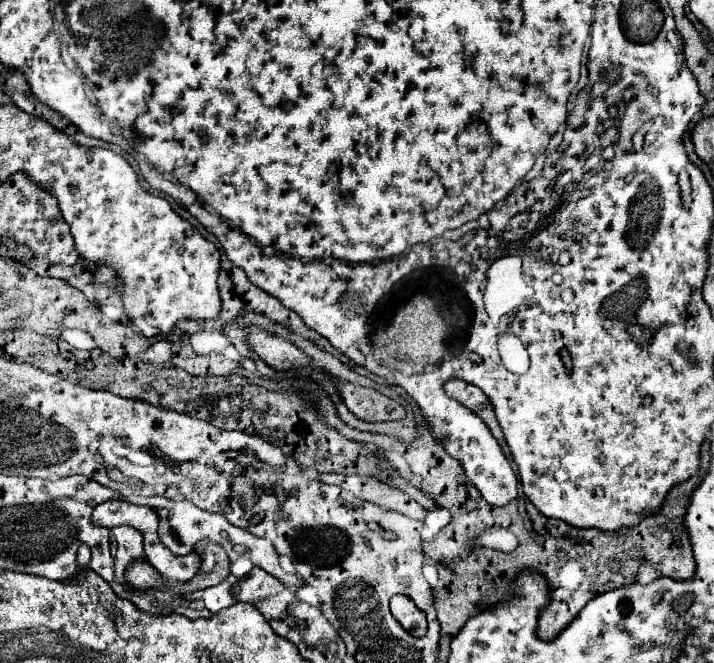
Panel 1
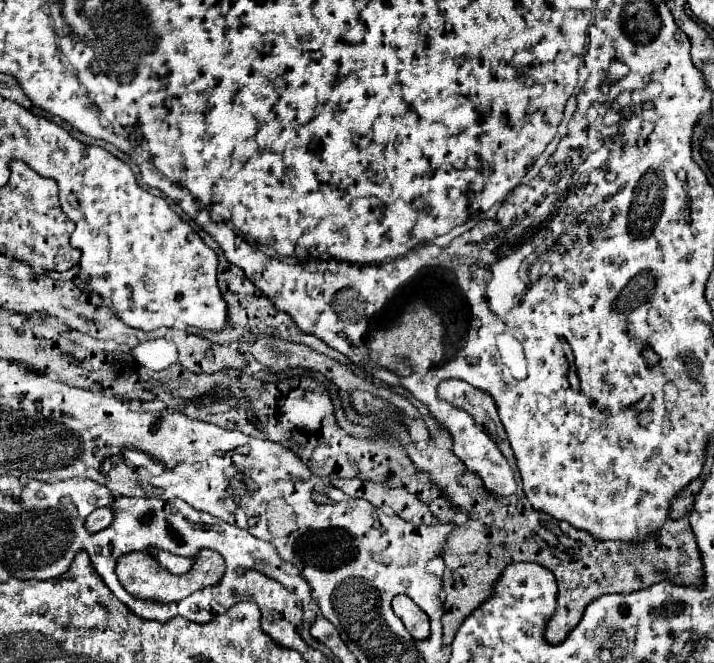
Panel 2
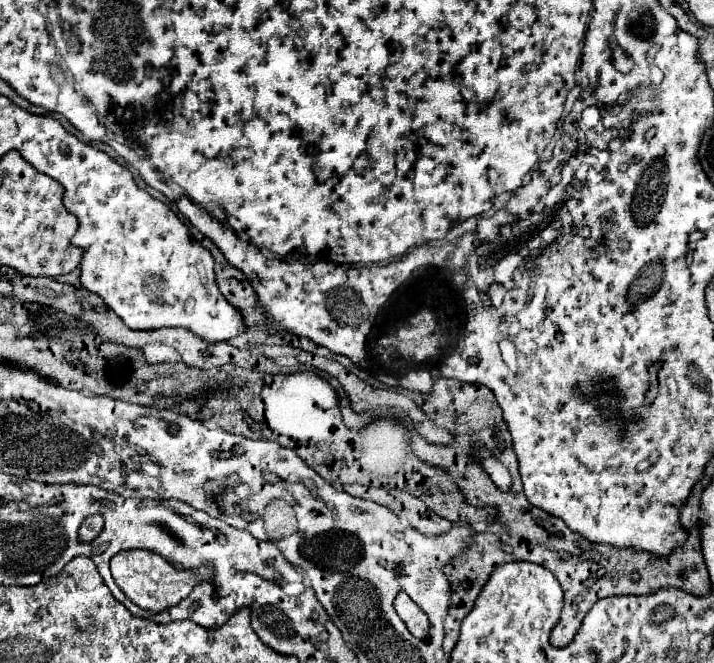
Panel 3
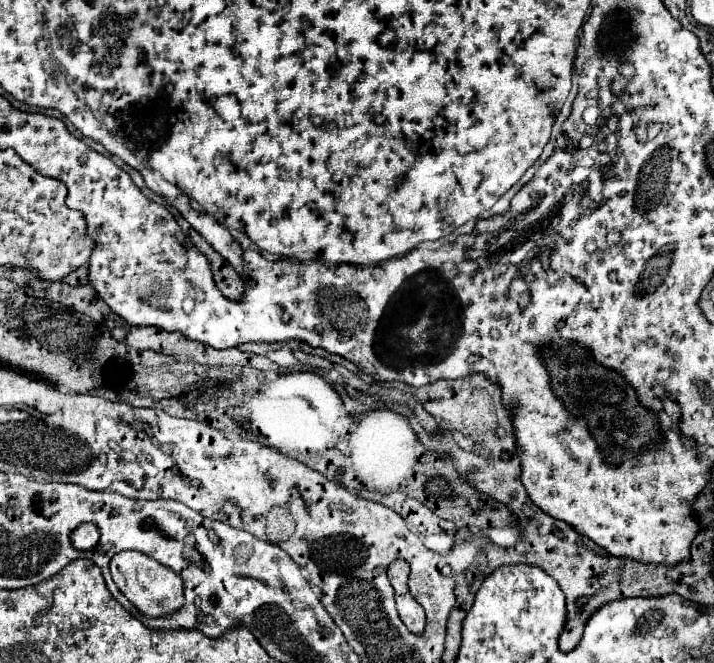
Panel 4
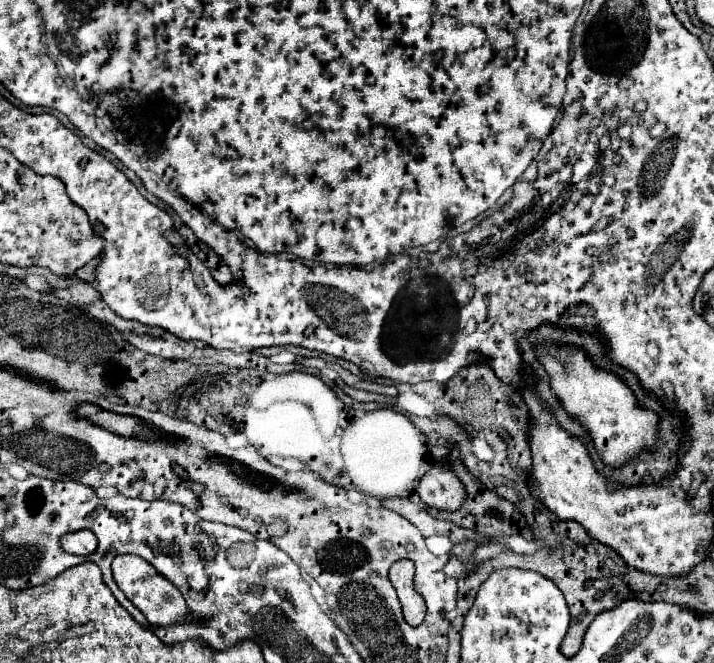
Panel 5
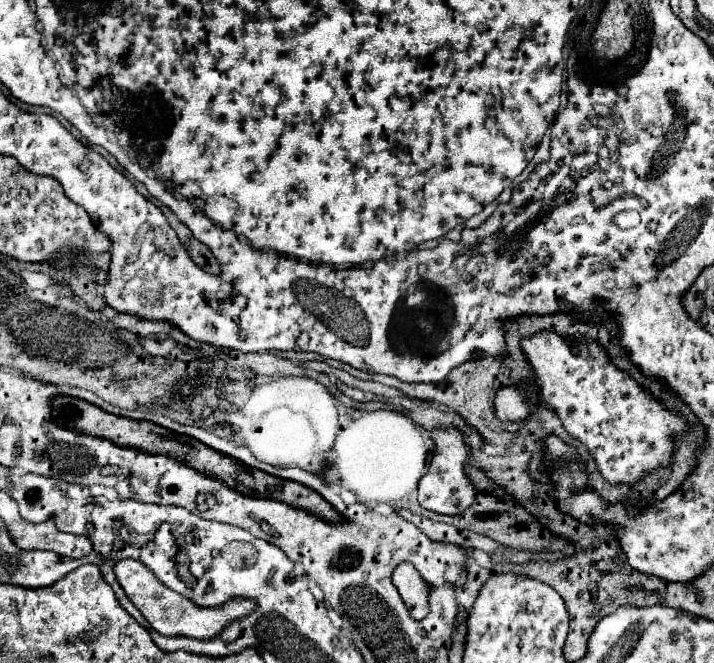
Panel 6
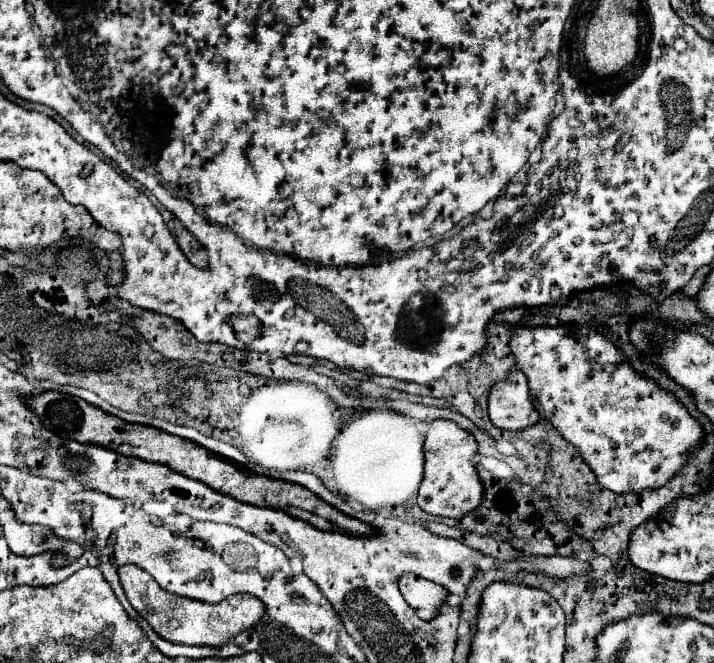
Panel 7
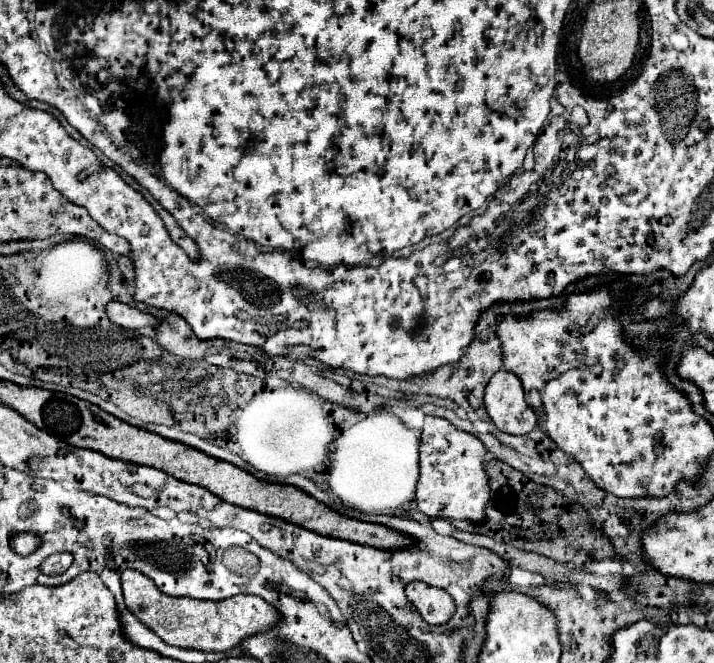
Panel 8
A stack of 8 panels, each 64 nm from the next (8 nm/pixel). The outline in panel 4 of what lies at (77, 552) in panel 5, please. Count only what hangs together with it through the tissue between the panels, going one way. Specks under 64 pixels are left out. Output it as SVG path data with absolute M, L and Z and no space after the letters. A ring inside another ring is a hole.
M82 524L78 526L72 534L70 534L70 542L76 550L94 550L94 546L98 544L98 538L100 538L100 532L94 524Z

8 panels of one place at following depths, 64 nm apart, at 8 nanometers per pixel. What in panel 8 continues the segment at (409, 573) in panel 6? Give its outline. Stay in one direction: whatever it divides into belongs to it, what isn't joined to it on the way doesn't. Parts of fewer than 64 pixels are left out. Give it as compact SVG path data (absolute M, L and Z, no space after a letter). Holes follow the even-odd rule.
M412 582L406 586L406 596L418 608L428 624L442 626L454 614L454 600L448 592L426 586L424 582Z

